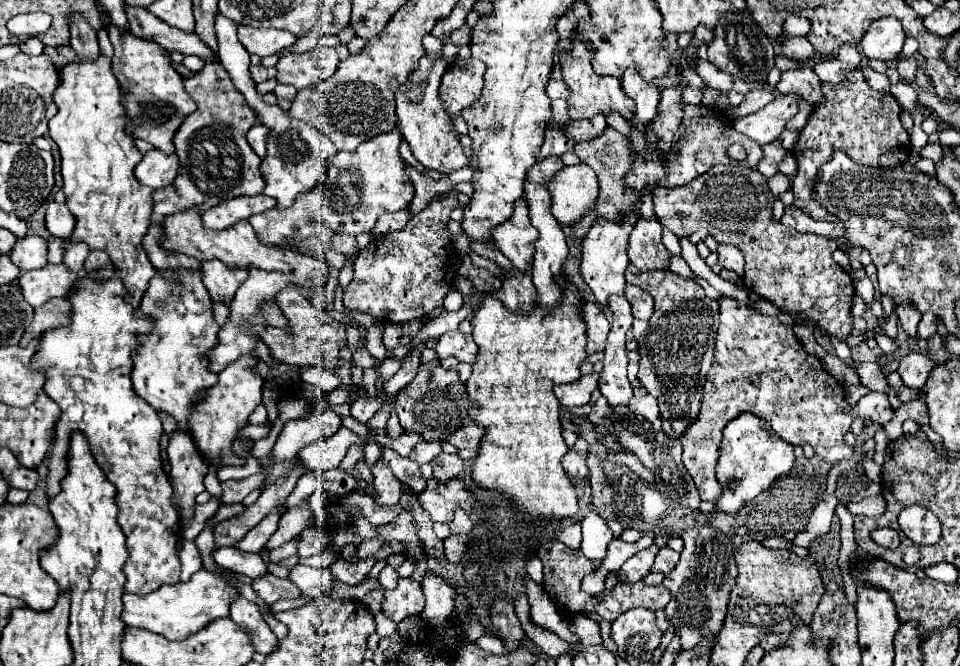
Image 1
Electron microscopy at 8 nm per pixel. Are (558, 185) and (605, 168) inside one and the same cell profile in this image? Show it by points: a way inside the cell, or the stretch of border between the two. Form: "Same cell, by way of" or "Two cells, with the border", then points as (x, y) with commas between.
Two cells, with the border (571, 227), (579, 223), (594, 209), (599, 195), (599, 181), (596, 172), (590, 165), (581, 162)

